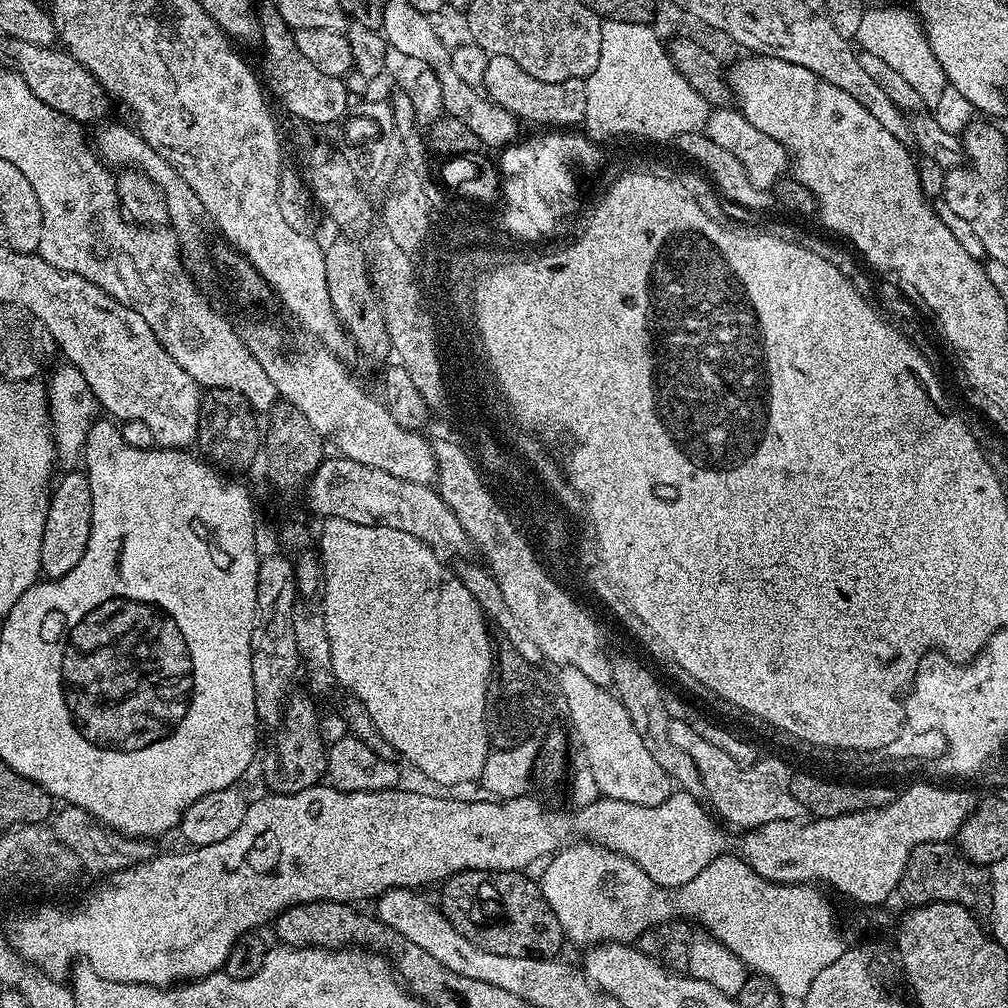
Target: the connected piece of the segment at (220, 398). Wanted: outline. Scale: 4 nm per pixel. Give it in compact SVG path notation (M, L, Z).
M207 389L200 397L196 435L196 444L201 448L199 451L206 457L207 463L217 470L227 470L229 473L246 471L255 462L256 455L259 457L262 452L262 424L256 419L257 413L236 390Z

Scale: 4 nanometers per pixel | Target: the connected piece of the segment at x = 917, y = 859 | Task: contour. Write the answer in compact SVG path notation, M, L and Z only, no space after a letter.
M948 842L919 844L904 862L899 891L916 892L915 899L920 902L957 904L977 918L988 918L992 914L991 871L983 864L967 860L959 847Z

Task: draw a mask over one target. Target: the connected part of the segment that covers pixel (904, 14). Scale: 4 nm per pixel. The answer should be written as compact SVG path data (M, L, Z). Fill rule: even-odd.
M869 7L858 22L855 43L861 53L869 52L890 71L897 72L922 103L934 106L942 95L942 90L949 87L948 79L938 64L938 58L934 56L934 50L930 50L930 42L926 38L920 17L909 9L908 12L904 8Z

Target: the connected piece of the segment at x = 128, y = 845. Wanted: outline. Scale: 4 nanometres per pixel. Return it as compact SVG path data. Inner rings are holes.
M64 804L63 807L55 813L54 816L54 835L58 842L64 845L69 851L80 860L81 869L88 872L104 872L100 874L111 874L114 872L121 872L130 866L138 866L142 862L151 860L153 856L157 855L158 848L155 848L151 839L143 836L123 836L121 832L115 832L114 829L108 828L102 821L93 818L86 810L82 810L73 804Z

